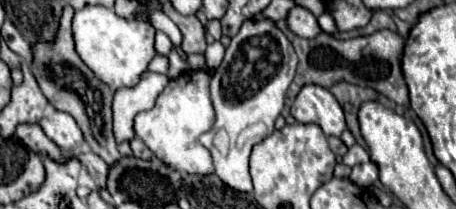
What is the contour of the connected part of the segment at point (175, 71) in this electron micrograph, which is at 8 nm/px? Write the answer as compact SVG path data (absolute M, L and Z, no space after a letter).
M172 51L170 55L168 55L168 59L170 59L170 69L168 69L168 75L174 79L174 77L178 77L180 73L186 73L190 67L188 67L188 63L184 63L182 59L180 59L180 55L178 55L178 51Z

